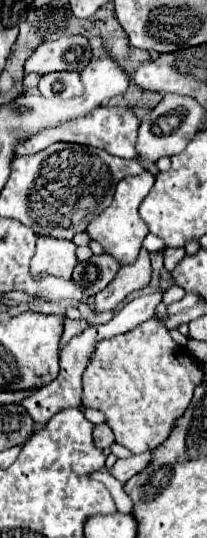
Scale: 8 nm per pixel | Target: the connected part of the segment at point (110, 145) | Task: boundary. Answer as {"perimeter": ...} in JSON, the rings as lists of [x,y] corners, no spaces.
{"perimeter":[[[98,107],[94,111],[90,111],[86,117],[78,117],[72,121],[66,121],[58,127],[52,129],[42,129],[36,135],[24,139],[22,143],[18,143],[16,147],[16,155],[32,155],[38,153],[46,147],[50,147],[52,143],[64,141],[64,143],[80,143],[80,145],[94,145],[98,149],[108,151],[110,155],[116,157],[124,157],[124,159],[134,159],[136,153],[136,137],[138,137],[138,119],[136,115],[126,109],[126,107]]]}

